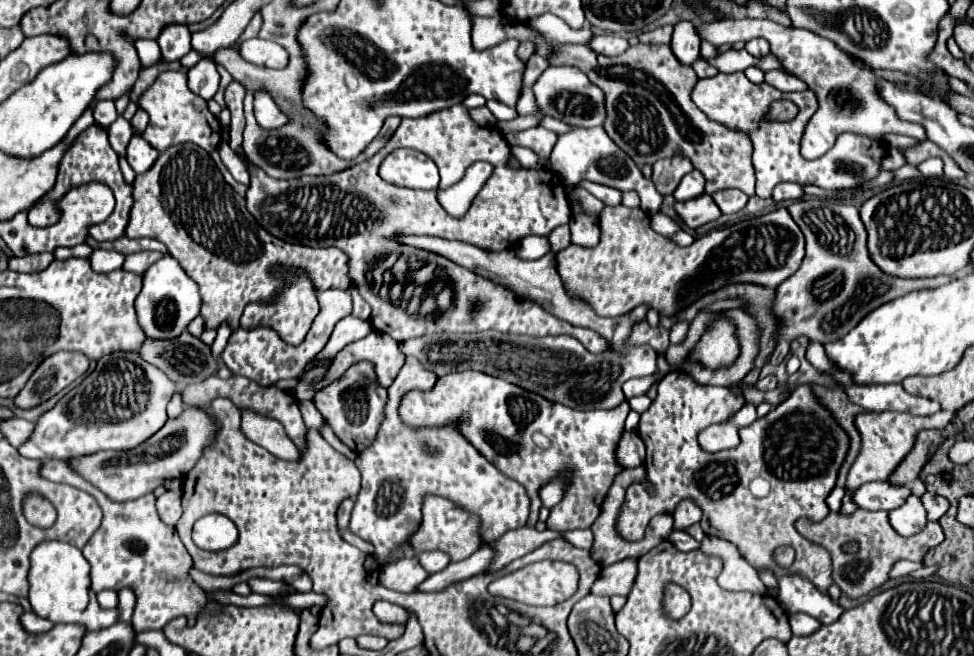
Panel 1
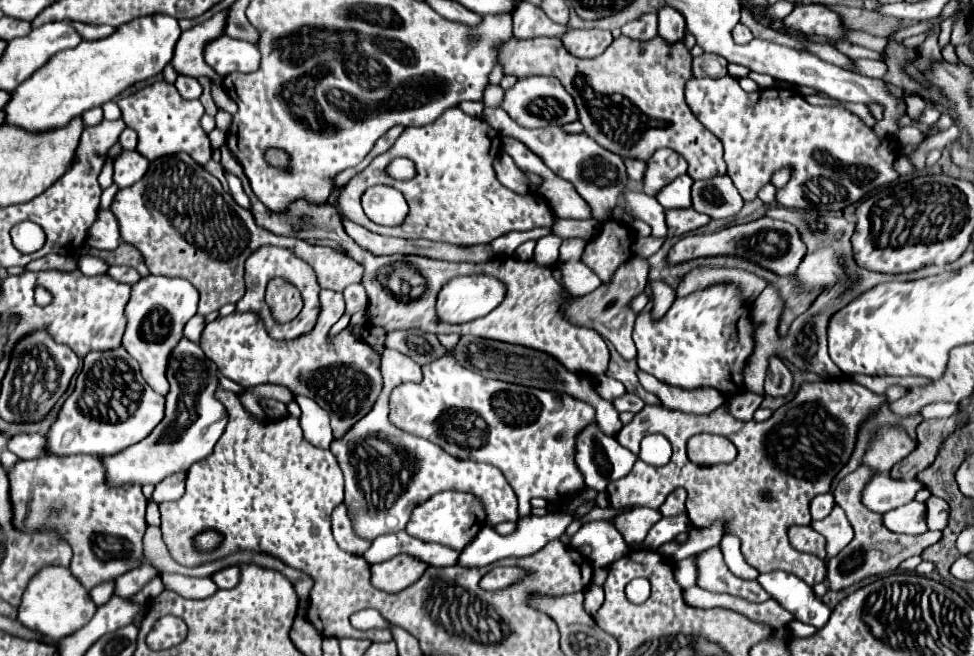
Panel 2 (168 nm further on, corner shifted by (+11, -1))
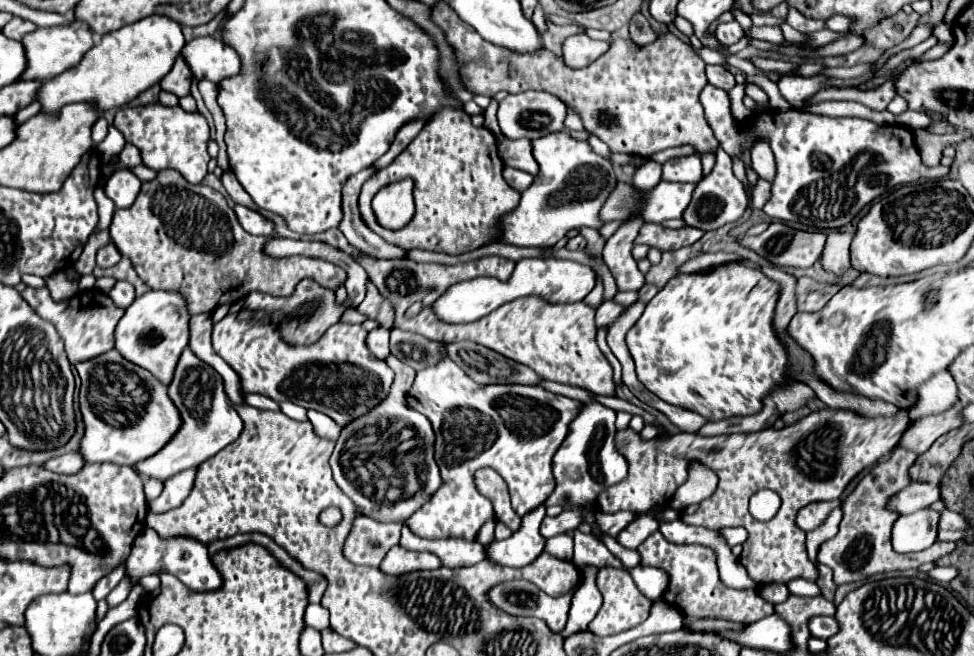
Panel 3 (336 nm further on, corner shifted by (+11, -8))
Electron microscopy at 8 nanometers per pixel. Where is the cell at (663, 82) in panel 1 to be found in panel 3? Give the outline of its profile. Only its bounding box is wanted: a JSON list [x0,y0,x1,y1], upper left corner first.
[431,1,717,159]

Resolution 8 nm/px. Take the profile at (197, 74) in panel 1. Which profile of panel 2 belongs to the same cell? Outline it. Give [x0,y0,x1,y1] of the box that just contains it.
[175,76,203,98]

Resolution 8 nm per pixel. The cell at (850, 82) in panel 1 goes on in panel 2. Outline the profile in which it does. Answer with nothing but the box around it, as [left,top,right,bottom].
[905,96,926,121]

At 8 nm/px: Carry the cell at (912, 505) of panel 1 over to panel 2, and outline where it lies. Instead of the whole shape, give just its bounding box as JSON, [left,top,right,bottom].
[883,500,927,534]

